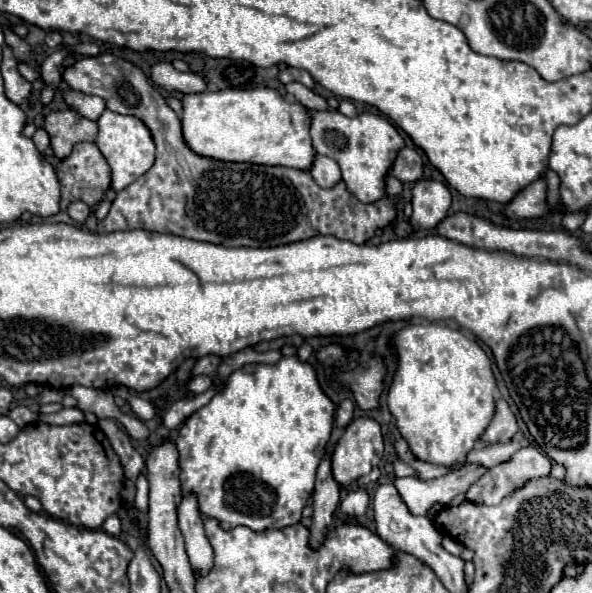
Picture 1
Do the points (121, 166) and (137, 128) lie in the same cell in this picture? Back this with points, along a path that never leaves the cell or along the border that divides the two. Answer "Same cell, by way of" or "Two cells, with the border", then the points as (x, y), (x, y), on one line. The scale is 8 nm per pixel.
Same cell, by way of (132, 137)

